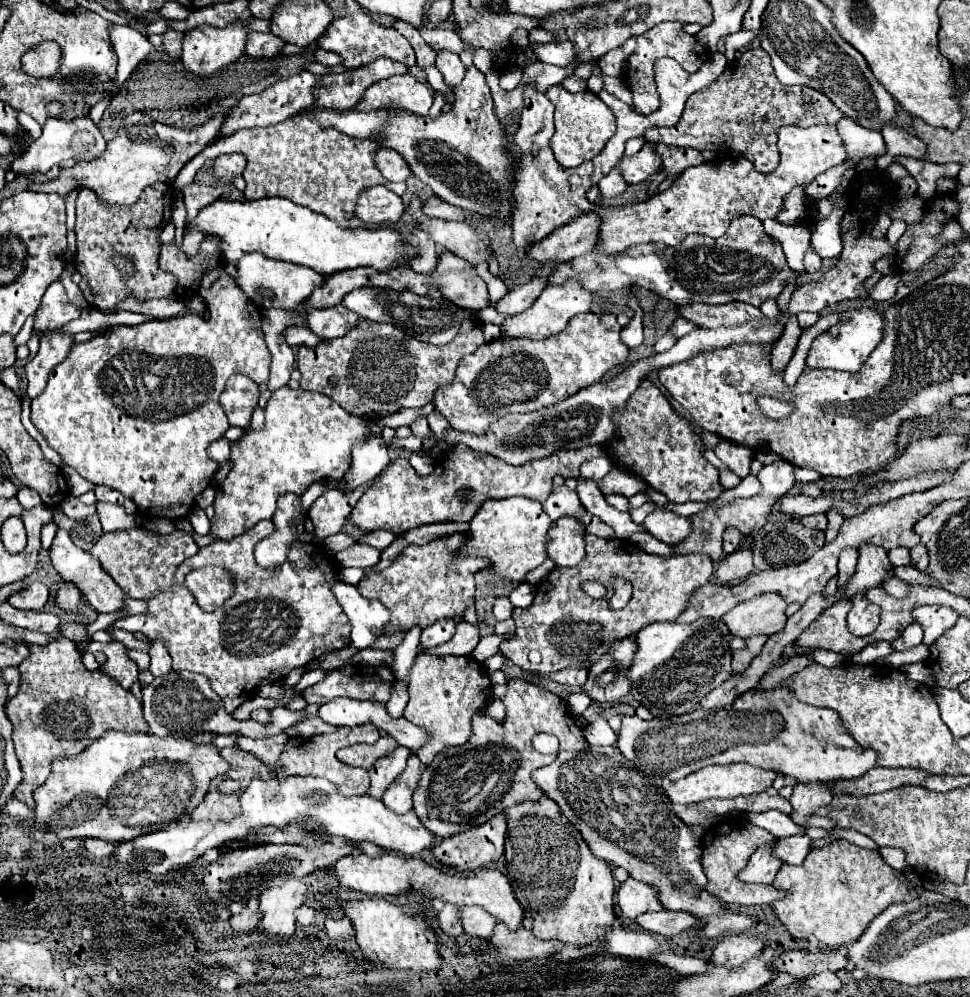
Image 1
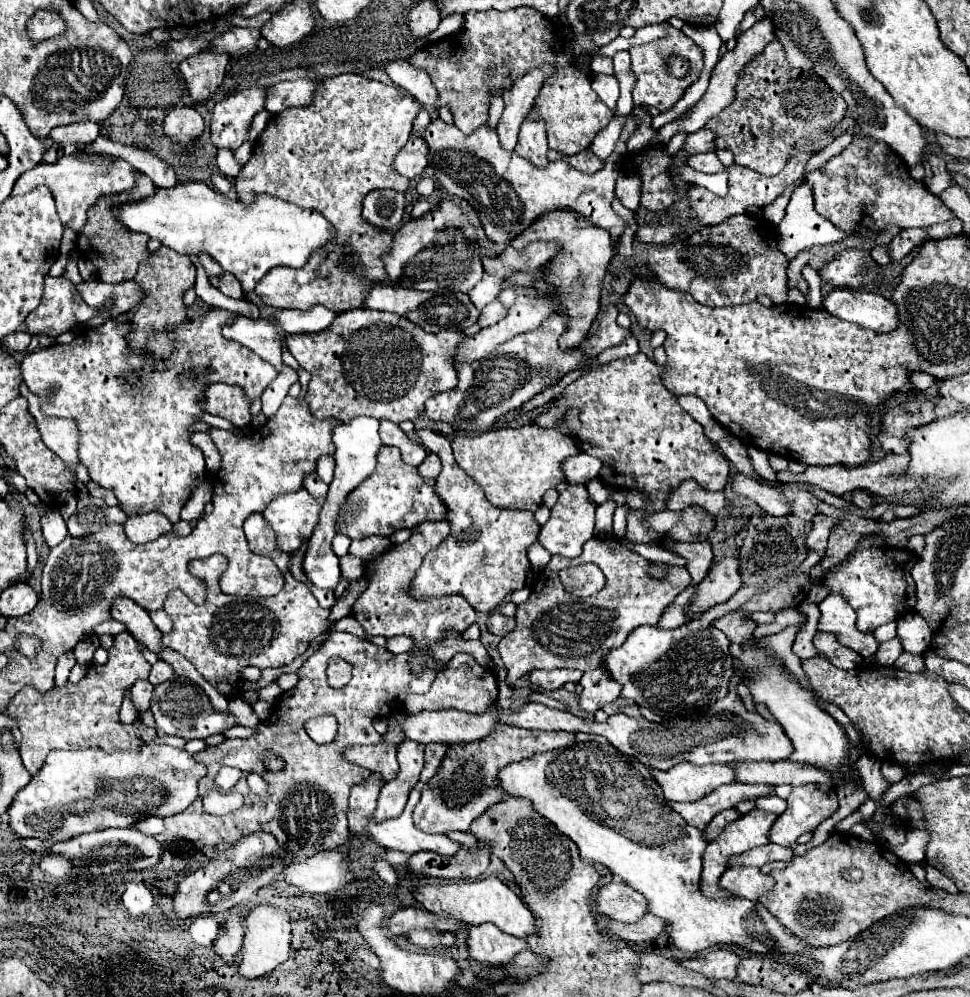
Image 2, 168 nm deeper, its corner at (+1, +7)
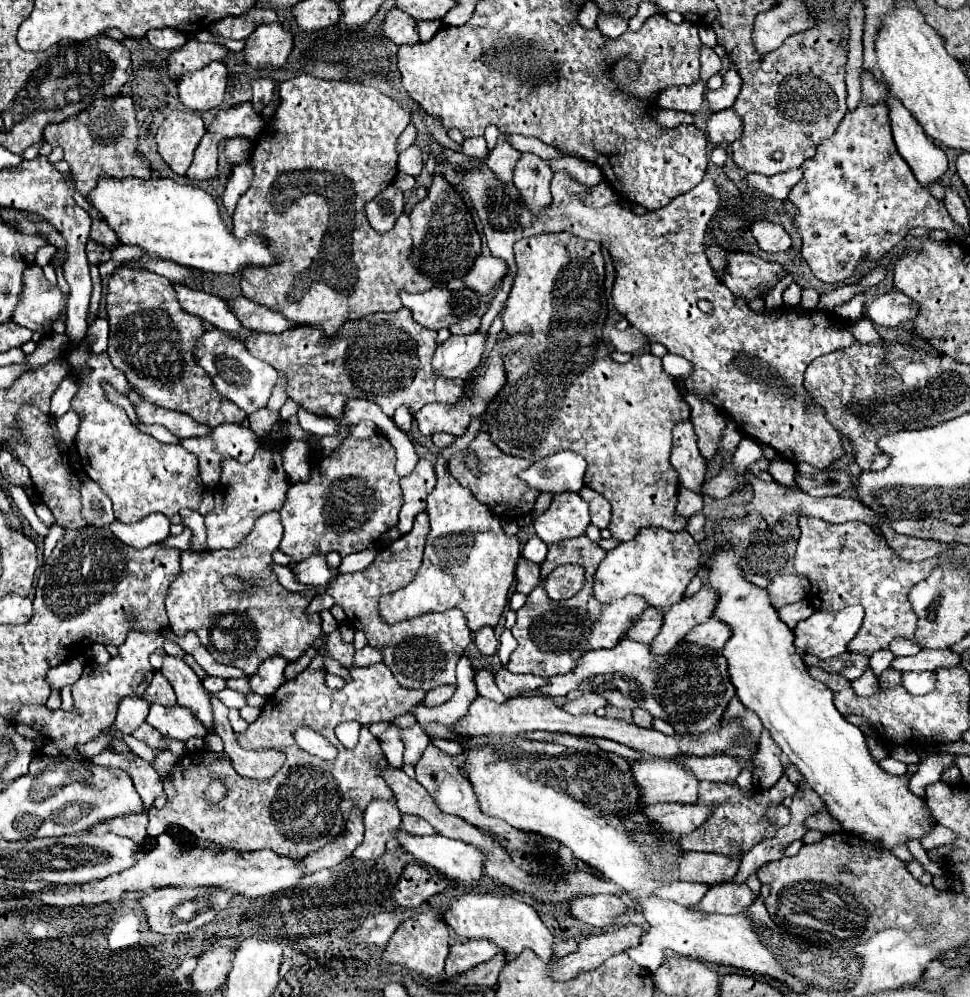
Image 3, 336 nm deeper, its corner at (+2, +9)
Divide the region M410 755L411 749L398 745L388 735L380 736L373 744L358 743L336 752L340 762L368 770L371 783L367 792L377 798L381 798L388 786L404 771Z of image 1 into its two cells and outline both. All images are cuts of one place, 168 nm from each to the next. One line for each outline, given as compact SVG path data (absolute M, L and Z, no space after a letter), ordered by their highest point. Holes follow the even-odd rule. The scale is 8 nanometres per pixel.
M388 735L385 737L380 736L378 741L373 744L358 743L339 749L336 752L336 757L344 764L370 770L376 760L392 753L397 745L397 741Z
M397 745L392 753L376 760L374 766L368 770L371 783L367 792L373 797L381 798L388 786L404 771L410 755L411 749Z

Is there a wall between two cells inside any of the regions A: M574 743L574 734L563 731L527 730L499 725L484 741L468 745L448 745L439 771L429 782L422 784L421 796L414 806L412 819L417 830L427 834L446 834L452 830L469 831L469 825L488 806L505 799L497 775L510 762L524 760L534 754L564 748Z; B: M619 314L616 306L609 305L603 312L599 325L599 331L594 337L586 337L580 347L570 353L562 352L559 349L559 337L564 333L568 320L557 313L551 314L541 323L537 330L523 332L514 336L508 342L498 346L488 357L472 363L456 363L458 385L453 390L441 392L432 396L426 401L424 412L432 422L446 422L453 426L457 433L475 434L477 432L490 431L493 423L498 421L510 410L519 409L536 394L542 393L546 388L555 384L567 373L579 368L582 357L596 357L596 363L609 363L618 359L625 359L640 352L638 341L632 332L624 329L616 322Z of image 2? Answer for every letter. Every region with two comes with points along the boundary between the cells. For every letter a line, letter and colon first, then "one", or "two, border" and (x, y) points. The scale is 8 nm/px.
A: one
B: two, border (632, 335), (619, 344), (603, 350), (596, 357)

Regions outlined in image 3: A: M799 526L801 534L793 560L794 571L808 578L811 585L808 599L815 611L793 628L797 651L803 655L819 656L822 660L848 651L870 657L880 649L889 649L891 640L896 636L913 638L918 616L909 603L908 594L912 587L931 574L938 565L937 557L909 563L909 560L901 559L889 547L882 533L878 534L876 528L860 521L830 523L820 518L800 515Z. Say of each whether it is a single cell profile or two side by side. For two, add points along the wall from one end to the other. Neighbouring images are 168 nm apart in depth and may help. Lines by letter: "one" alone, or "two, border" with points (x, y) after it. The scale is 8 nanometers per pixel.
A: two, border (815, 611), (838, 610), (853, 604), (862, 609), (862, 621), (847, 644), (848, 650)

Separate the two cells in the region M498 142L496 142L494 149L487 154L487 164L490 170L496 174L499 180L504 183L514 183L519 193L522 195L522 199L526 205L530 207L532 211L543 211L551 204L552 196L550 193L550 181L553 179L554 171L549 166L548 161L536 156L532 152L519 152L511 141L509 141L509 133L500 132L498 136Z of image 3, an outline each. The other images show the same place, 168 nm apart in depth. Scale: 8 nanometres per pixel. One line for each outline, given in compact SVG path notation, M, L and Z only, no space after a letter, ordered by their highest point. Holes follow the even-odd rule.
M501 131L497 140L494 149L487 154L488 167L493 170L499 180L504 183L512 183L513 172L515 172L521 152L512 146L509 141L509 133Z
M521 152L513 172L513 183L532 211L543 211L551 204L550 181L553 174L547 160L532 152Z

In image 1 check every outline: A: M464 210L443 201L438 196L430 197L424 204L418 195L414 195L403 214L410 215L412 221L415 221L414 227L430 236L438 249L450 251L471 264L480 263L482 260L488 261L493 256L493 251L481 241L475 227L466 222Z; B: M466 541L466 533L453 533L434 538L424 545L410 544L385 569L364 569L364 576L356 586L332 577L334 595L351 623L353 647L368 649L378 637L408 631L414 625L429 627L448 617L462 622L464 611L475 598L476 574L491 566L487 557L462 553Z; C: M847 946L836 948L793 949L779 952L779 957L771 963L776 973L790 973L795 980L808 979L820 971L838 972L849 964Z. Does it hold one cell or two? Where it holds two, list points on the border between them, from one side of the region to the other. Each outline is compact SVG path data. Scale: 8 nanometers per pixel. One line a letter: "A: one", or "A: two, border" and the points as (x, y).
A: two, border (425, 204), (422, 209), (430, 216), (449, 221), (465, 222)
B: two, border (356, 586), (361, 594), (369, 598), (376, 598), (389, 611), (389, 625), (385, 634)
C: one

